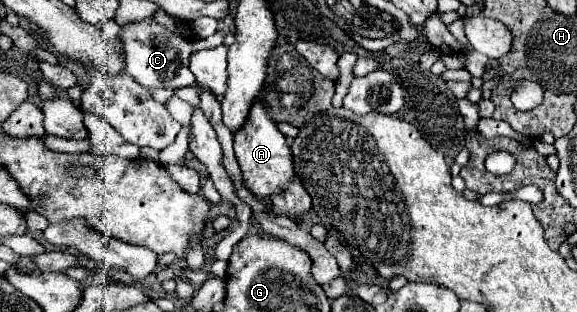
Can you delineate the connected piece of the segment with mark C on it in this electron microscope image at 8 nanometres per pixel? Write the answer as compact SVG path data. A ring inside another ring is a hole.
M144 18L140 22L130 22L122 26L120 40L124 42L126 50L126 72L140 82L144 88L182 88L194 84L194 74L188 68L188 56L200 48L202 44L190 44L188 40L172 34L168 28L158 24L154 18Z

